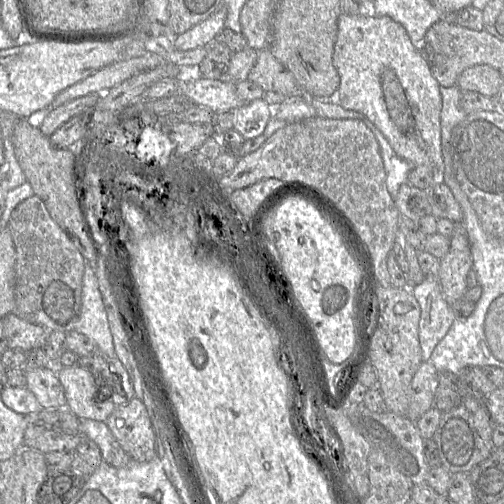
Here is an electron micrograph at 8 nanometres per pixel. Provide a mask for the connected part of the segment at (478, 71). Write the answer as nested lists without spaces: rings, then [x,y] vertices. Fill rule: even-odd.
[[[478,64],[466,68],[458,77],[456,85],[461,90],[476,91],[493,98],[502,80],[502,71],[487,64]]]

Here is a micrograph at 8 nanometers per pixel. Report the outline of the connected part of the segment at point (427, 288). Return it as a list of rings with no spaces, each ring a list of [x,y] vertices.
[[[424,278],[410,290],[420,307],[418,339],[422,361],[429,361],[435,346],[455,320],[455,314],[445,300],[437,278]]]

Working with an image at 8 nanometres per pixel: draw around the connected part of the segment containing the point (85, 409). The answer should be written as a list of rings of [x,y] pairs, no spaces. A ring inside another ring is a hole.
[[[81,366],[56,368],[56,372],[65,392],[66,408],[79,419],[106,422],[116,408],[110,386]]]

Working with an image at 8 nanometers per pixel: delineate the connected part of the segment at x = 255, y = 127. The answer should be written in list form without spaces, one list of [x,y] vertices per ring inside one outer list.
[[[263,98],[245,103],[236,111],[233,129],[239,132],[245,140],[253,139],[263,133],[268,121],[273,117],[273,109]]]

